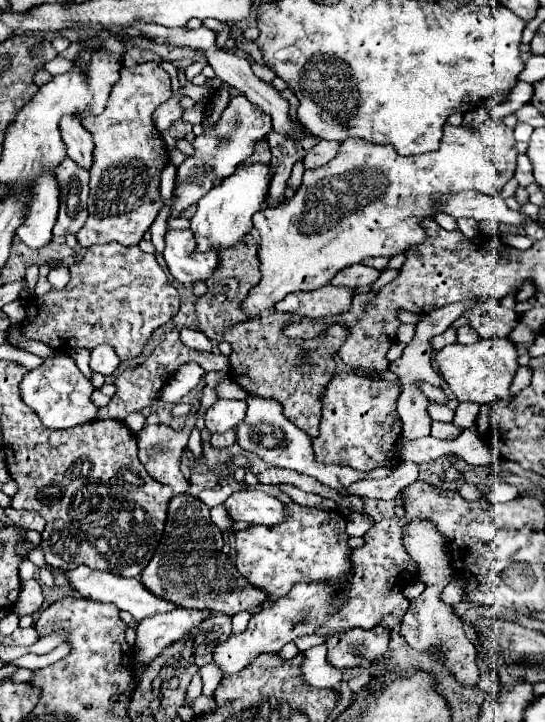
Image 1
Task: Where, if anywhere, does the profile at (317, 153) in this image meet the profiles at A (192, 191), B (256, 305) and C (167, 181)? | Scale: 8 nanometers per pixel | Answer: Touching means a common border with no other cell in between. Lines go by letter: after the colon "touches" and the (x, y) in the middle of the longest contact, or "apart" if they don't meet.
A: apart
B: touches (328, 162)
C: apart

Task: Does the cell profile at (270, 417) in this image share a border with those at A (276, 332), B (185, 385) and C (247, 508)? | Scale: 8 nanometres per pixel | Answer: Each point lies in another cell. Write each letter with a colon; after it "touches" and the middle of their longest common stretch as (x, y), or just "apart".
A: touches (283, 413)
B: apart
C: apart

